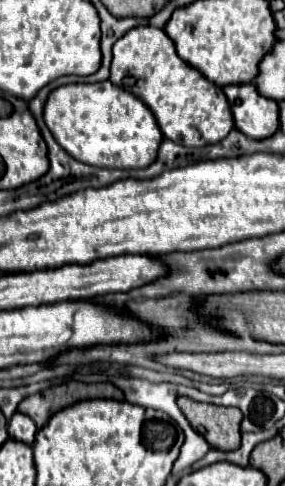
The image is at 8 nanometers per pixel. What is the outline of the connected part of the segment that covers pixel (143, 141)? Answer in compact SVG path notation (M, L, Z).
M110 81L66 85L50 93L44 119L56 141L78 161L108 169L144 169L158 153L164 139L152 111L140 97Z

